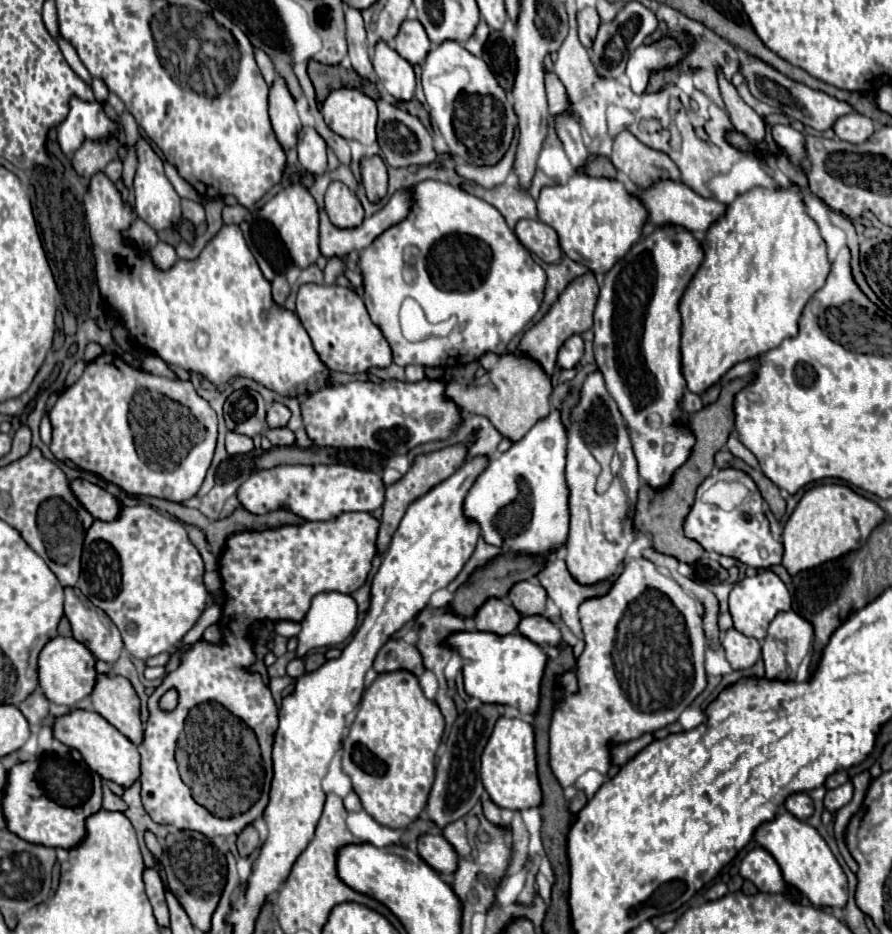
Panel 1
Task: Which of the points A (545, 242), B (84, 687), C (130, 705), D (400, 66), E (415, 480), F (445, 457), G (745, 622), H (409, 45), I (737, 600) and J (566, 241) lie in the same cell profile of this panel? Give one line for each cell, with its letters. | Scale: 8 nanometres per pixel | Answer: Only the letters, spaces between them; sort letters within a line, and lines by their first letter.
A
B
C
D
E F
G I
H
J

